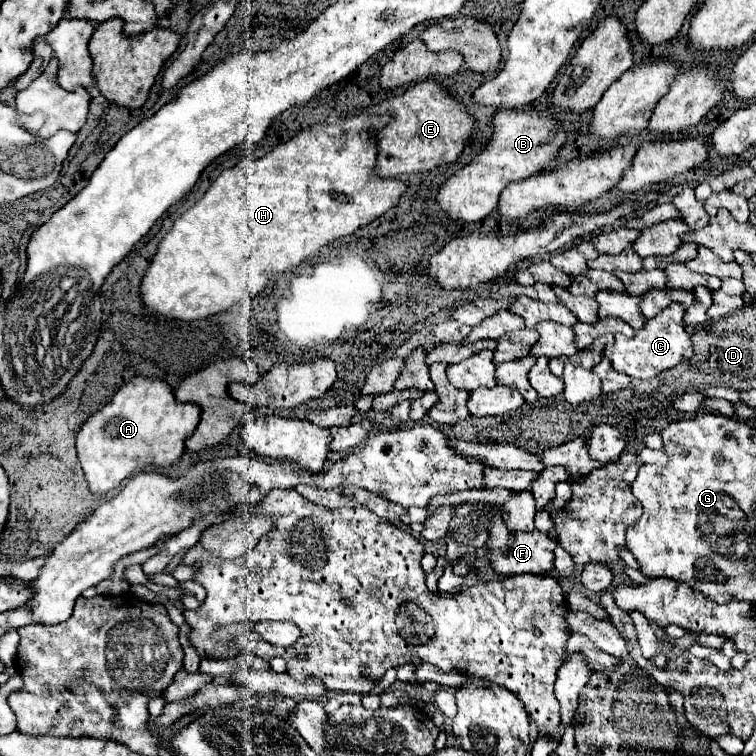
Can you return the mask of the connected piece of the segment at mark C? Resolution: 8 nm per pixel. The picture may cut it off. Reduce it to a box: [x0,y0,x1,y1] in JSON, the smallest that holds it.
[605,304,693,378]

